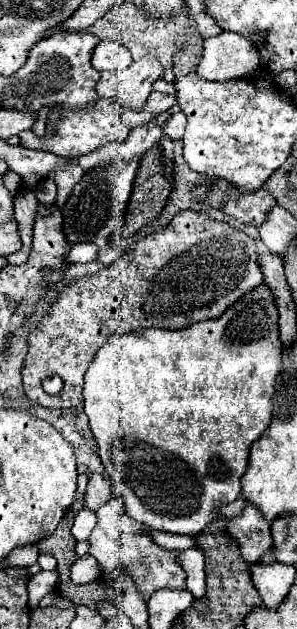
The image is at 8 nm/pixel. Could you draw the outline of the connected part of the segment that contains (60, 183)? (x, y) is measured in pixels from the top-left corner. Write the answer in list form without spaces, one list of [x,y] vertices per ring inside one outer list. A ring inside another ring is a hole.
[[[66,166],[64,170],[56,170],[51,172],[47,176],[48,178],[54,178],[57,186],[57,197],[55,205],[62,208],[68,200],[68,196],[72,194],[72,188],[80,182],[82,178],[82,170],[78,166]]]

